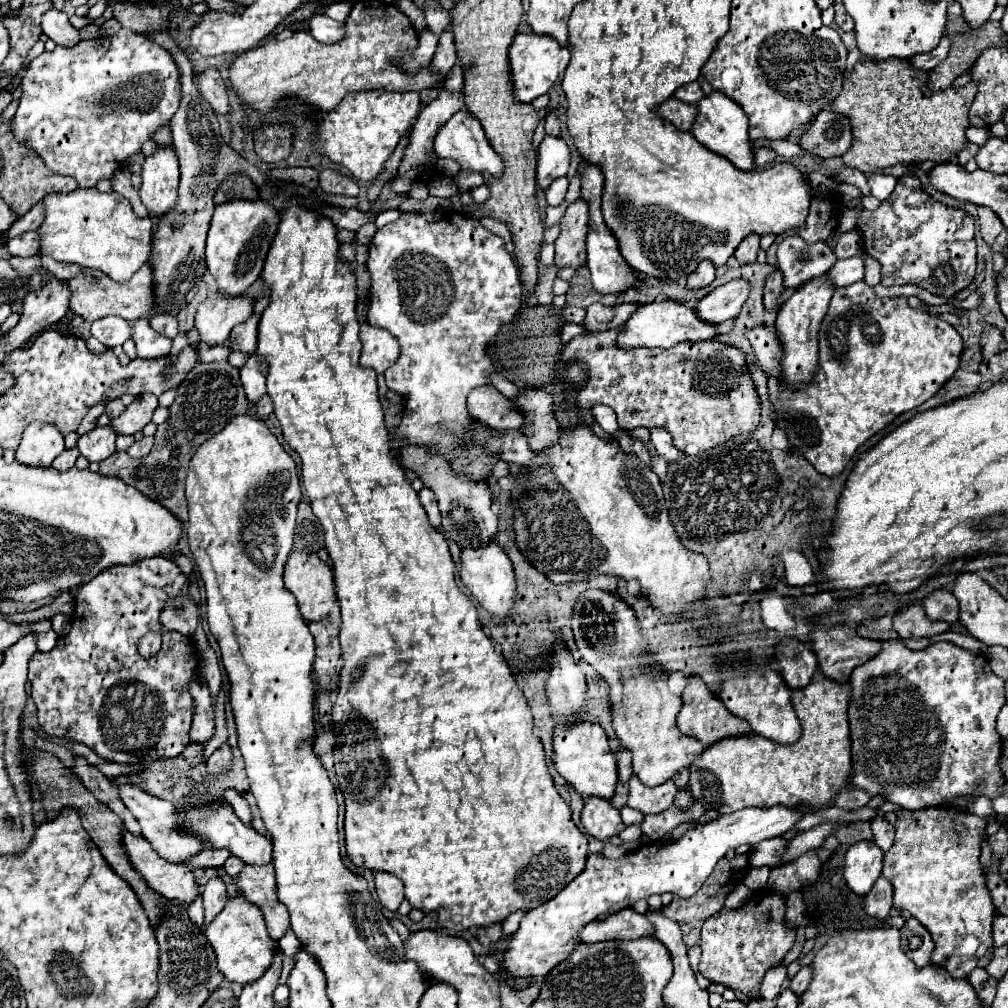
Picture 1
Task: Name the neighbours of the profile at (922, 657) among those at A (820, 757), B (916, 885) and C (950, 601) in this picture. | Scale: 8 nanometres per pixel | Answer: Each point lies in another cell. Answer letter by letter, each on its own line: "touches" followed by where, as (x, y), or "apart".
A: touches (849, 734)
B: touches (927, 808)
C: apart

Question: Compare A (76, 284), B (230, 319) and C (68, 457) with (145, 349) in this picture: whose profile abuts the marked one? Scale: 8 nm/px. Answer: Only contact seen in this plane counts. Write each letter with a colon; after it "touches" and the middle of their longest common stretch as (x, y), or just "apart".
A: touches (140, 318)
B: apart
C: apart

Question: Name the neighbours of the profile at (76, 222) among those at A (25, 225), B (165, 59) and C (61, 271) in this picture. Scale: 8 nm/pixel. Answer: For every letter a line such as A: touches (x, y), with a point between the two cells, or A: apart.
A: touches (44, 215)
B: touches (87, 187)
C: touches (62, 261)

